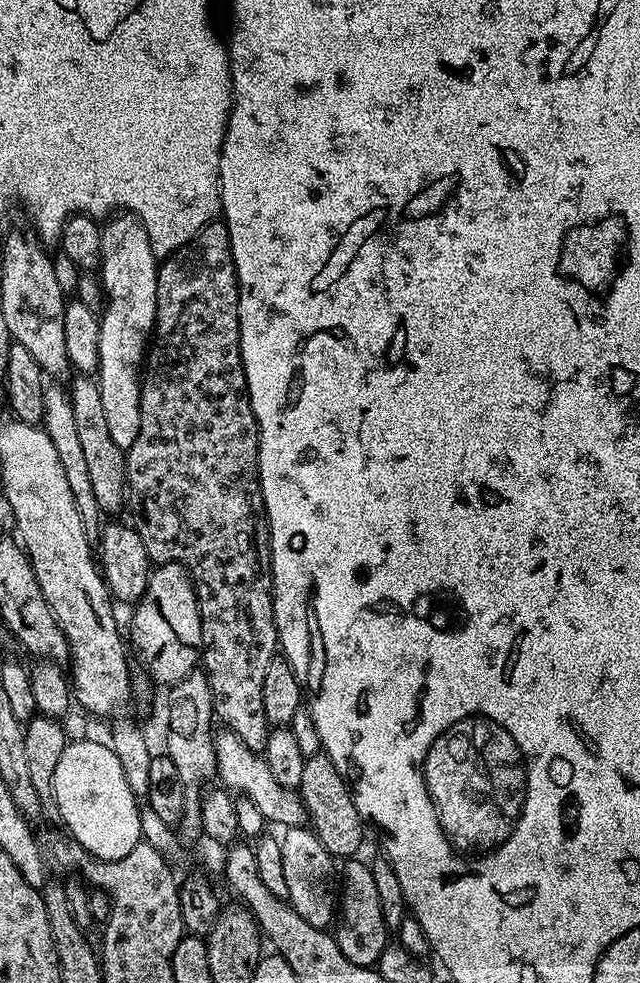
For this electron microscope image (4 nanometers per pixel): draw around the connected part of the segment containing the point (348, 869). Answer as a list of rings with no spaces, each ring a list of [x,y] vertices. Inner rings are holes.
[[[360,858],[345,859],[343,864],[344,877],[338,880],[338,919],[334,924],[334,935],[342,954],[346,954],[350,962],[372,966],[390,943],[390,930],[384,921],[382,905],[378,903],[378,889],[374,887],[371,867],[363,864]]]

